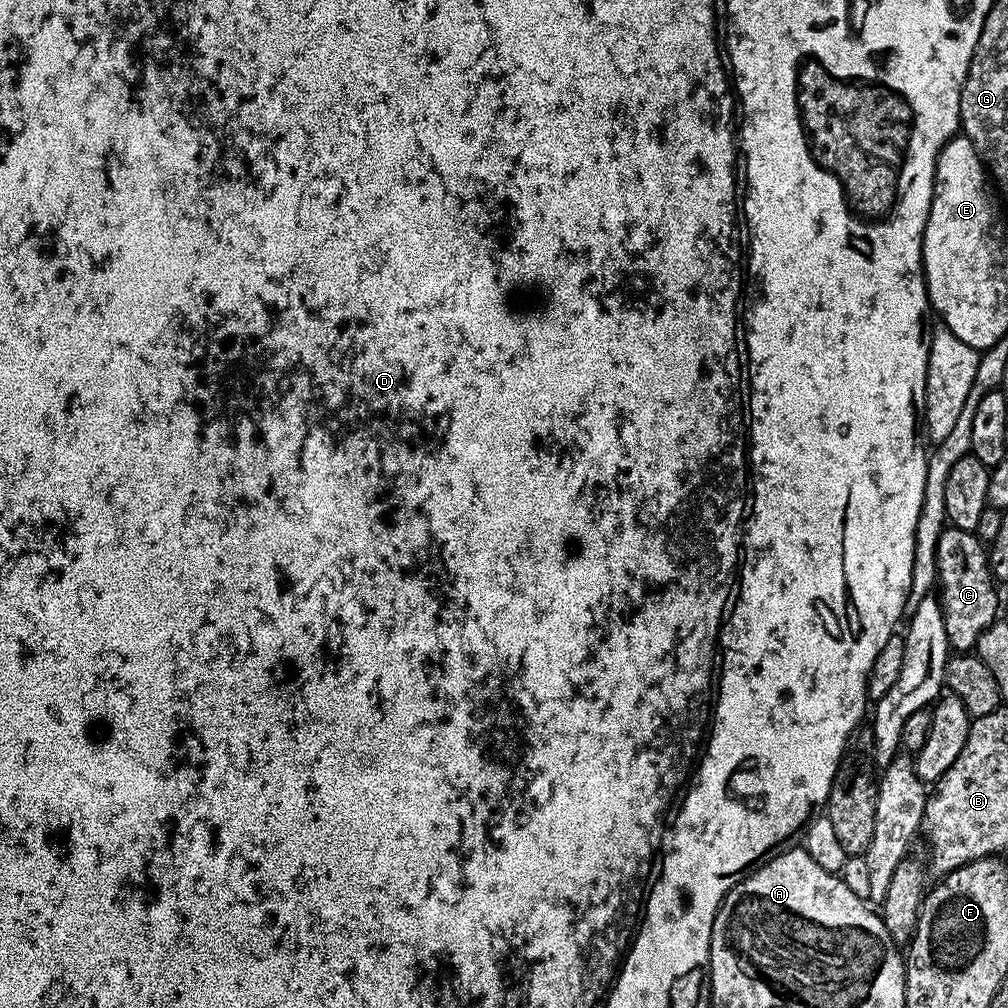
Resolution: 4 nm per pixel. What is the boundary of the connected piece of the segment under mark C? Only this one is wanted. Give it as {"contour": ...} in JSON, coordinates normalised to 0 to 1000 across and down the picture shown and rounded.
{"contour":[[[938,523],[929,543],[929,566],[931,583],[937,586],[937,616],[940,630],[940,642],[945,648],[960,649],[967,644],[972,630],[988,618],[992,607],[992,591],[988,588],[989,576],[984,574],[980,561],[980,547],[977,537],[963,528]]]}

